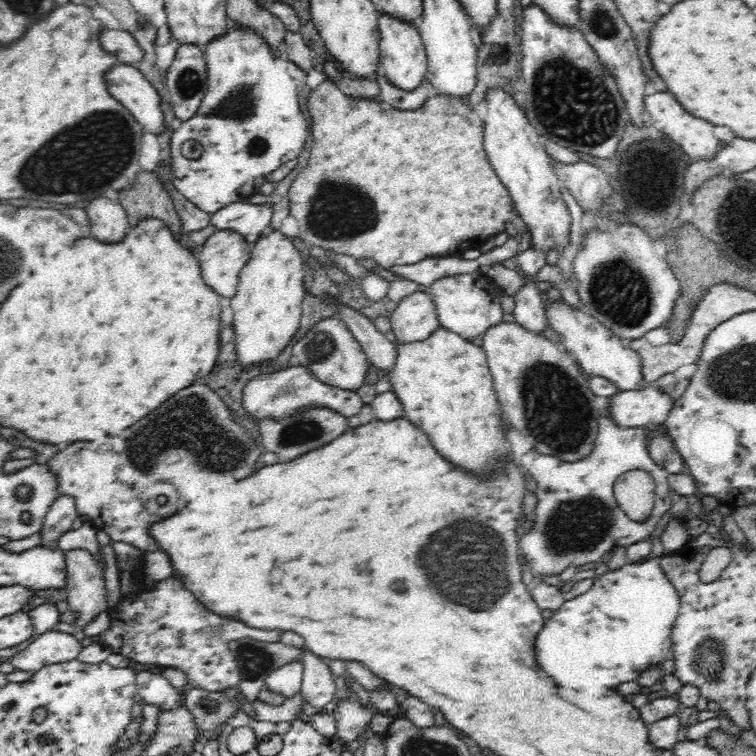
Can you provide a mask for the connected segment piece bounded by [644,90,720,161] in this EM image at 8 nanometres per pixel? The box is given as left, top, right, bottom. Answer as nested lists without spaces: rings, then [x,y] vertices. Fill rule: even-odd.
[[[658,90],[654,94],[646,94],[644,111],[645,116],[651,118],[655,128],[672,136],[674,141],[681,145],[682,150],[692,156],[690,161],[712,158],[719,151],[720,144],[718,144],[719,139],[714,136],[714,124],[710,124],[708,120],[700,120],[700,118],[692,116],[688,110],[684,110],[684,106],[674,98],[674,94],[670,90]]]

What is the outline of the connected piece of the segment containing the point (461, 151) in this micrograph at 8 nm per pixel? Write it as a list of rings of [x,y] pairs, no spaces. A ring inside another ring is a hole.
[[[327,77],[322,84],[310,90],[308,109],[313,119],[312,133],[314,136],[310,163],[304,172],[292,182],[292,188],[290,188],[290,212],[296,218],[301,237],[305,242],[321,246],[326,250],[334,250],[336,253],[348,254],[354,258],[376,257],[380,261],[380,265],[387,267],[393,264],[414,264],[423,258],[435,257],[436,255],[462,258],[462,252],[469,249],[479,249],[491,235],[502,232],[506,222],[512,222],[519,235],[529,235],[528,223],[520,214],[508,185],[504,184],[498,177],[490,157],[488,157],[488,151],[484,147],[482,118],[474,111],[468,96],[440,91],[428,95],[421,106],[398,109],[378,97],[348,94],[340,88],[340,85],[332,77]]]

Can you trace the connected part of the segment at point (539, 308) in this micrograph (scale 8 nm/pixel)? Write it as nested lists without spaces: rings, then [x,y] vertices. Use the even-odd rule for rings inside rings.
[[[536,282],[526,284],[514,297],[514,320],[526,330],[542,335],[548,332],[549,322],[545,313],[542,293],[535,287]]]

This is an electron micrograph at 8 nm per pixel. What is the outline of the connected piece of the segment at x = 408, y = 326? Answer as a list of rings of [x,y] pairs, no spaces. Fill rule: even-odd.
[[[416,290],[397,303],[390,320],[398,341],[423,339],[441,326],[432,298],[430,293]]]

